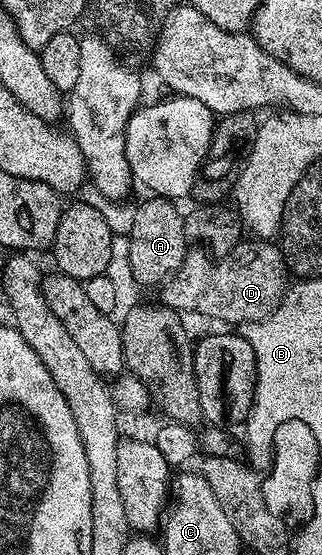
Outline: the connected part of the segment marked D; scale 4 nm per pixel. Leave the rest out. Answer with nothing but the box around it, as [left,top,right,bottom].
[159,238,287,326]

